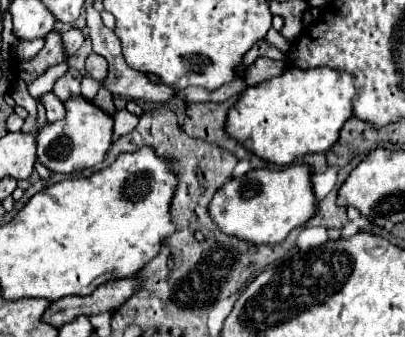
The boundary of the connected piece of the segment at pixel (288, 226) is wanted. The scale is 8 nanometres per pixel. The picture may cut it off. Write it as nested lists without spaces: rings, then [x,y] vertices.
[[[289,165],[285,169],[253,169],[243,177],[229,179],[213,197],[207,211],[213,223],[227,235],[255,245],[277,245],[289,231],[305,225],[315,213],[317,199],[311,189],[311,171],[307,165]]]

